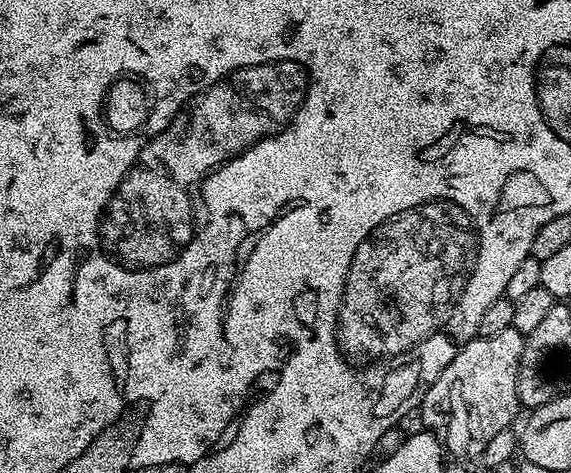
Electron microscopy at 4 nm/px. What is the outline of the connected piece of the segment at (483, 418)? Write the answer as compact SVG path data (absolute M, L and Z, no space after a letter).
M513 328L496 336L474 337L457 351L452 364L442 370L422 397L423 427L435 434L449 453L481 455L496 432L515 425L514 417L520 413L516 384L523 341L523 334Z

